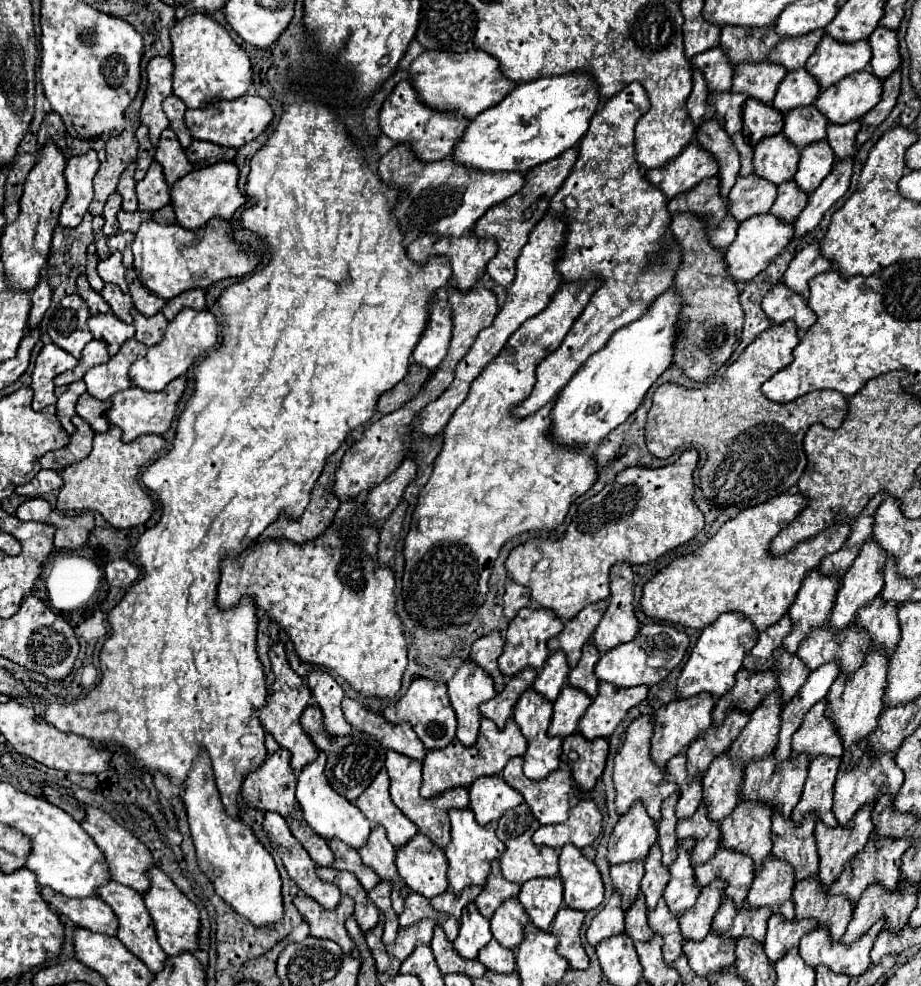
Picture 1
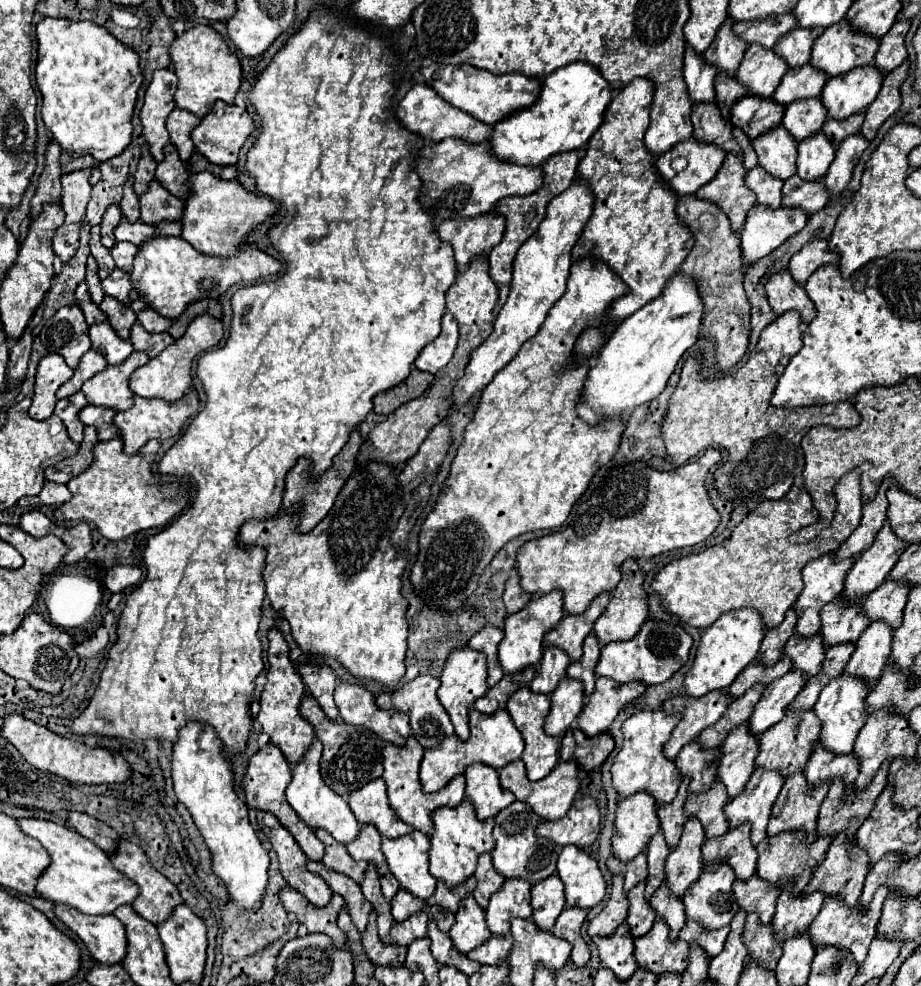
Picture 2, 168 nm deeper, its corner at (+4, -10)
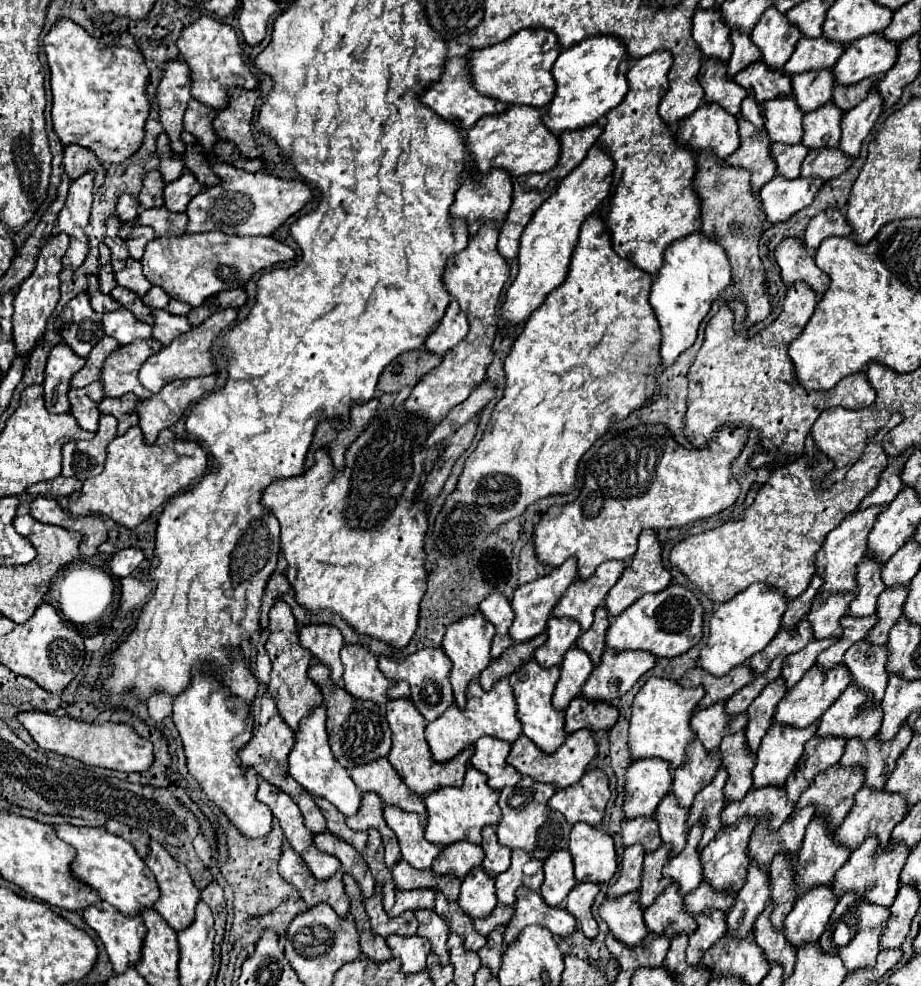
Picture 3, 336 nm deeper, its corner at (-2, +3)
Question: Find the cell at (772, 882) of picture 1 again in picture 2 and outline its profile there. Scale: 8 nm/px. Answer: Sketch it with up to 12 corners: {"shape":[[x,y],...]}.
{"shape":[[766,836],[756,874],[804,890],[832,838]]}

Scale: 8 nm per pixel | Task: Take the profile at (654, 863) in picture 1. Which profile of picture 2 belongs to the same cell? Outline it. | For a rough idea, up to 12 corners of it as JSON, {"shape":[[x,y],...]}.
{"shape":[[658,830],[648,842],[646,900],[664,880],[670,846]]}

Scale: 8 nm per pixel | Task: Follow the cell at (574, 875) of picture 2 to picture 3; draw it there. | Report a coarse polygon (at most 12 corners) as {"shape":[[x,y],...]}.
{"shape":[[586,823],[570,831],[578,883],[606,883],[614,841]]}

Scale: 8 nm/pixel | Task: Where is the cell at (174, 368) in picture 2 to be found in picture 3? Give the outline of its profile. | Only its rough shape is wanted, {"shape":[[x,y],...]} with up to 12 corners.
{"shape":[[212,313],[140,367],[140,383],[160,391],[174,379],[214,373],[210,345],[236,319]]}

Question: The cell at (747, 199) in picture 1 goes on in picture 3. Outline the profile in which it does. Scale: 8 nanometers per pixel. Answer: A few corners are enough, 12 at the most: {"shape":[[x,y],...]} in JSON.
{"shape":[[774,143],[772,159],[784,179],[800,175],[808,149]]}

